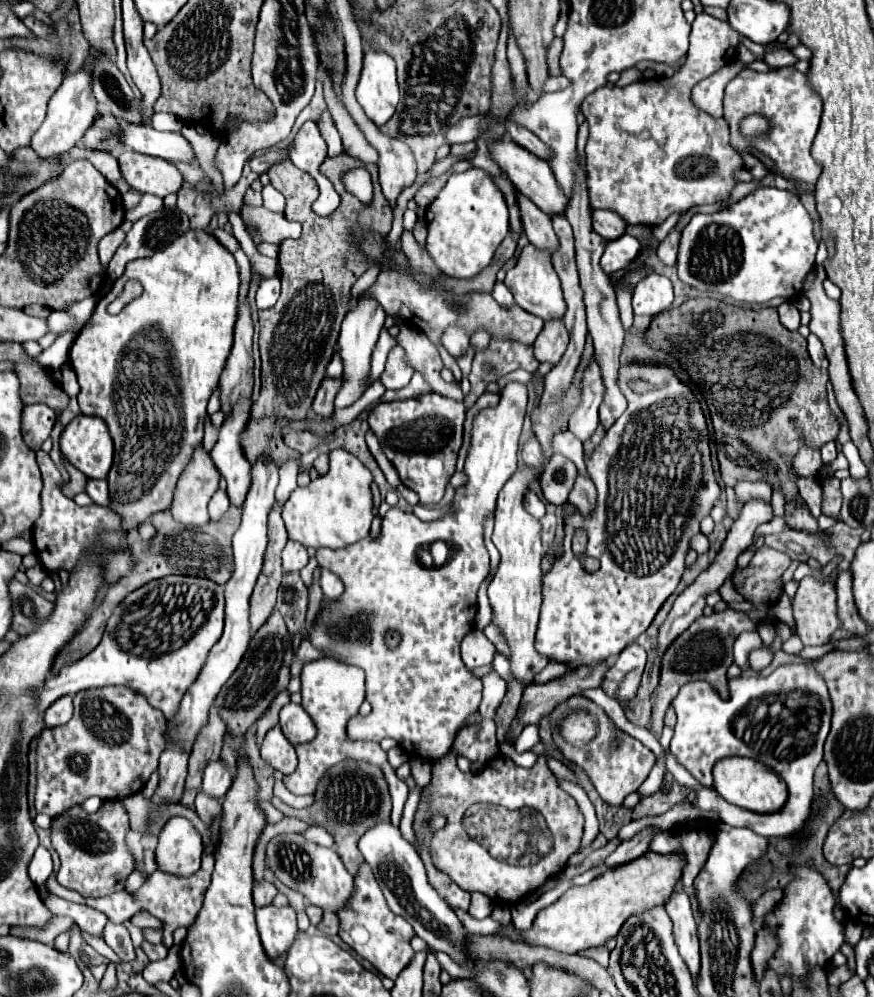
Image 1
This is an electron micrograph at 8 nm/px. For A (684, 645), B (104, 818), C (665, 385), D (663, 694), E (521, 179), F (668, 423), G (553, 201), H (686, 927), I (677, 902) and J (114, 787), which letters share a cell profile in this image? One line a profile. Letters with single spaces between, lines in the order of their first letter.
A D
B
C F
E G
H I
J

